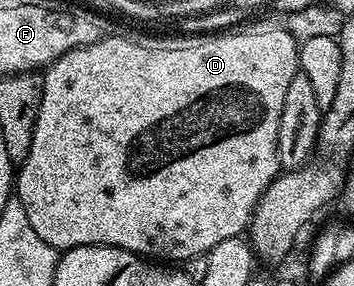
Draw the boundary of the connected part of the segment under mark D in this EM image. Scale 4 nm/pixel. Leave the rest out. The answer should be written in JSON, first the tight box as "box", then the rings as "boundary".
{"box":[16,28,300,264],"boundary":[[[281,28],[267,29],[261,34],[241,34],[231,29],[229,32],[194,32],[191,38],[113,38],[107,36],[91,46],[81,46],[64,56],[60,56],[45,71],[42,80],[42,99],[40,100],[40,116],[36,116],[36,128],[32,134],[32,148],[28,148],[28,156],[16,170],[16,196],[20,204],[24,204],[24,212],[28,212],[28,224],[44,244],[53,250],[65,252],[77,246],[115,246],[133,254],[141,254],[147,260],[165,260],[170,264],[187,262],[192,256],[207,254],[220,240],[239,237],[249,227],[256,204],[260,196],[272,184],[272,180],[280,173],[278,164],[278,133],[280,132],[280,112],[284,112],[284,95],[288,84],[292,84],[292,76],[299,73],[298,47],[300,42]]]}

